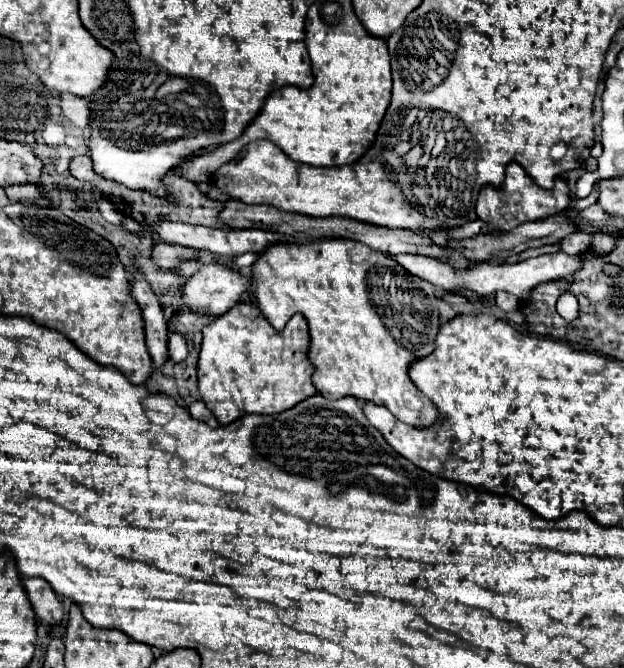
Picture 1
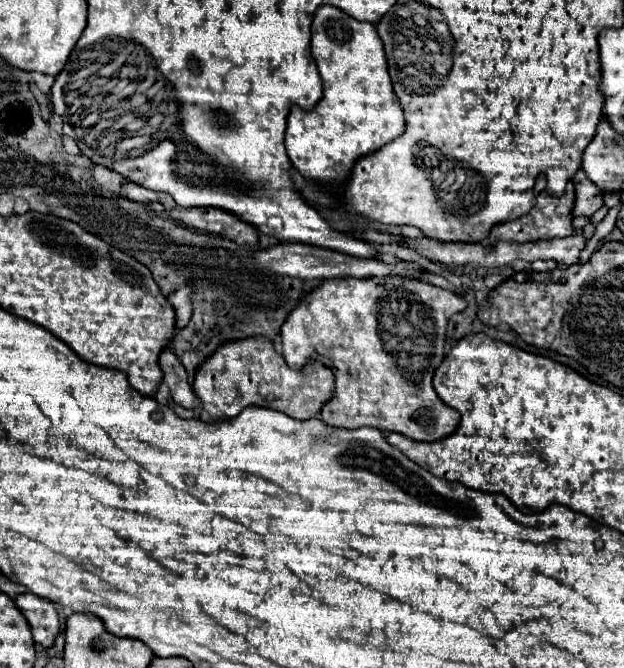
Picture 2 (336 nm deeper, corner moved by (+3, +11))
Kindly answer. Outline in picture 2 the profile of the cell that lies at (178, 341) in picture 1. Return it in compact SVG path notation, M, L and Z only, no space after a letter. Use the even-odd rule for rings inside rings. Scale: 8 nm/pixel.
M179 289L179 293L173 293L169 297L169 303L175 307L175 317L177 317L175 327L177 329L183 329L191 319L191 297L189 297L189 293L191 293L191 289Z

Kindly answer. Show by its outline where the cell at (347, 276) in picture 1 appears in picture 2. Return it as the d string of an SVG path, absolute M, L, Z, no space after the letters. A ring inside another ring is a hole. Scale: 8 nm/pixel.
M335 277L323 279L305 299L289 313L281 327L283 357L291 369L301 369L307 359L317 359L335 373L333 397L323 405L321 417L335 427L375 427L397 431L415 441L437 441L457 429L459 413L445 405L433 385L433 371L443 361L445 329L453 313L463 311L467 301L453 291L409 277Z

